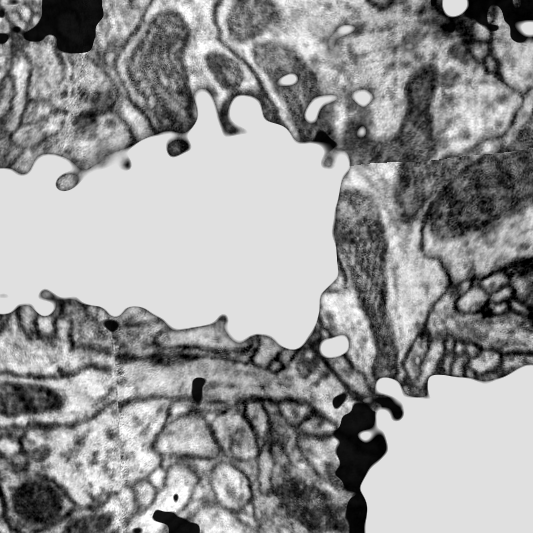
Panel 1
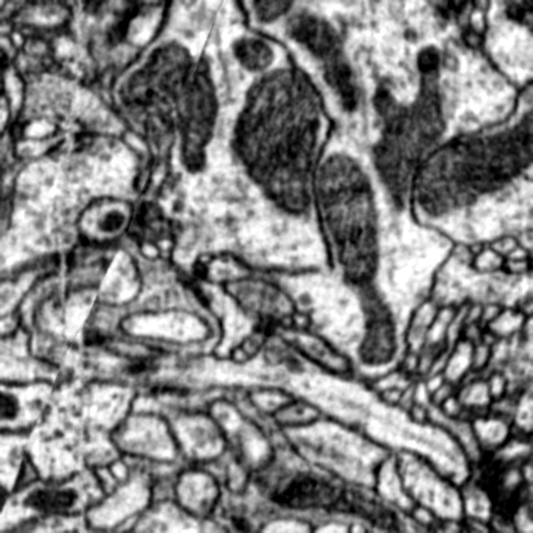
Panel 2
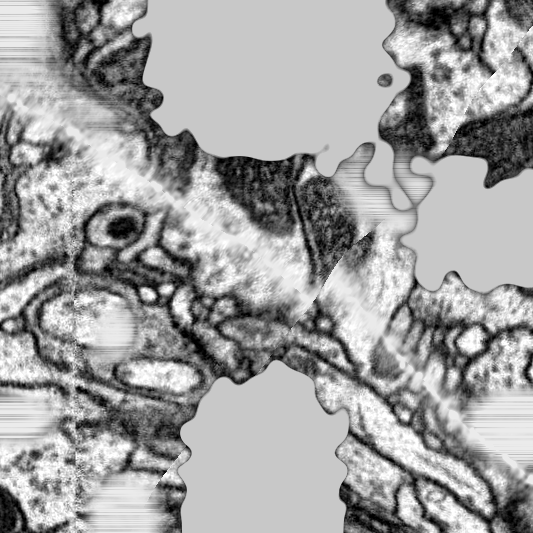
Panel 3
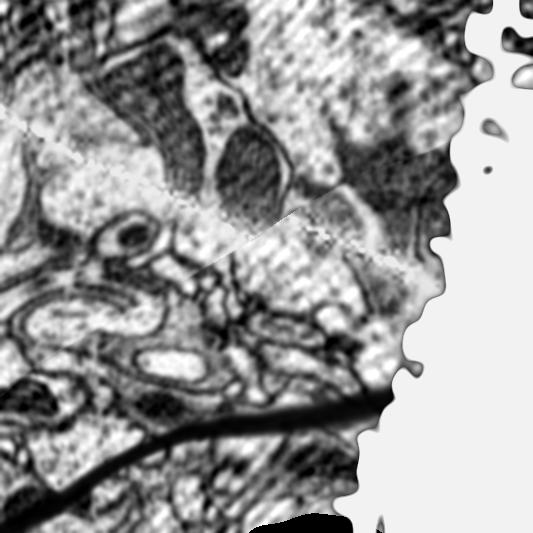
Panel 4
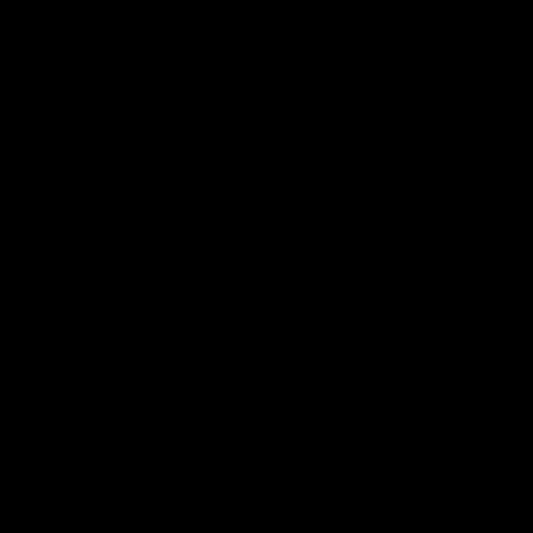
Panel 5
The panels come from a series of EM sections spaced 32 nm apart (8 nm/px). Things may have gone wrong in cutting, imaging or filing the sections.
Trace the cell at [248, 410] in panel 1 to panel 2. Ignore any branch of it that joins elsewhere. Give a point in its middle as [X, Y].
[243, 435]

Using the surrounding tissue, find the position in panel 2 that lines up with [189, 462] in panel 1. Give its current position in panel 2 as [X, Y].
[150, 462]

